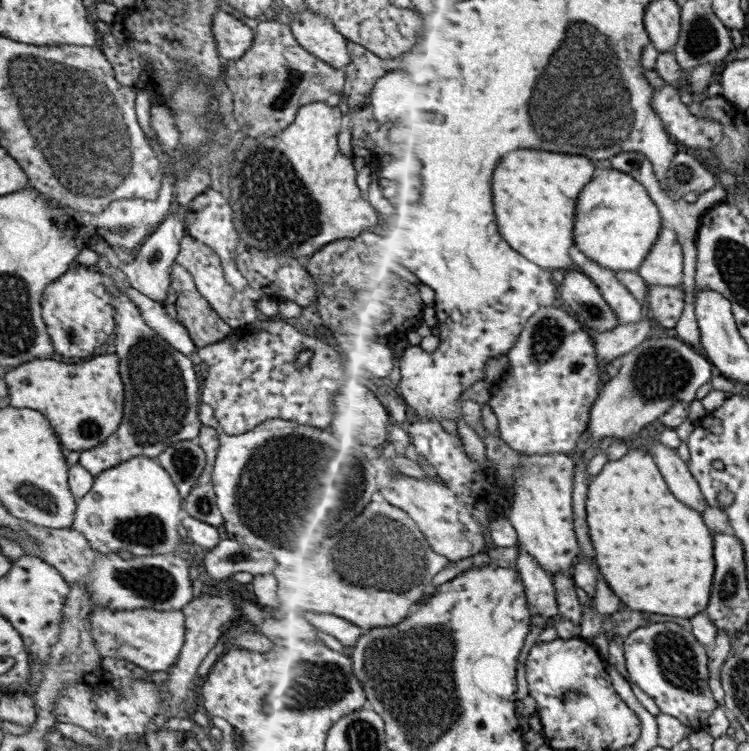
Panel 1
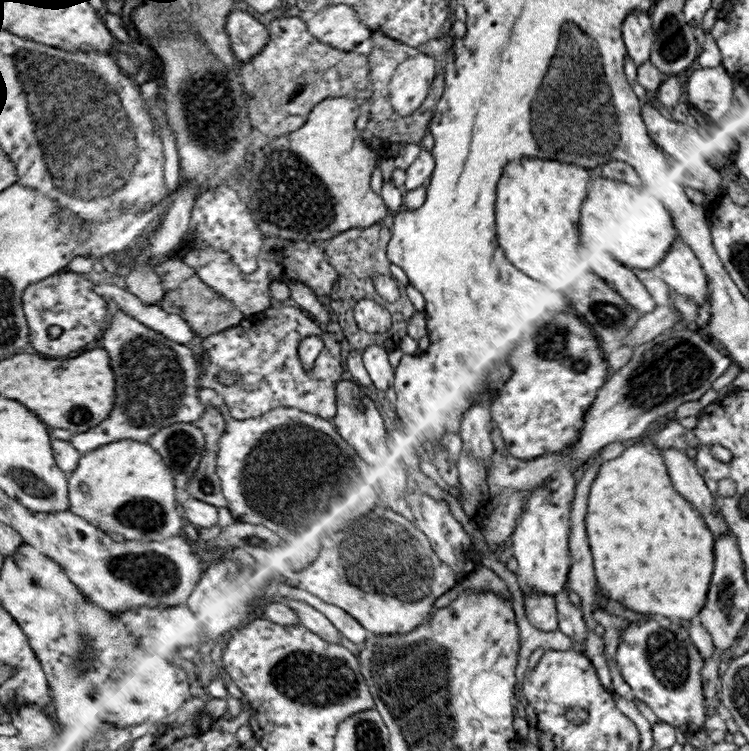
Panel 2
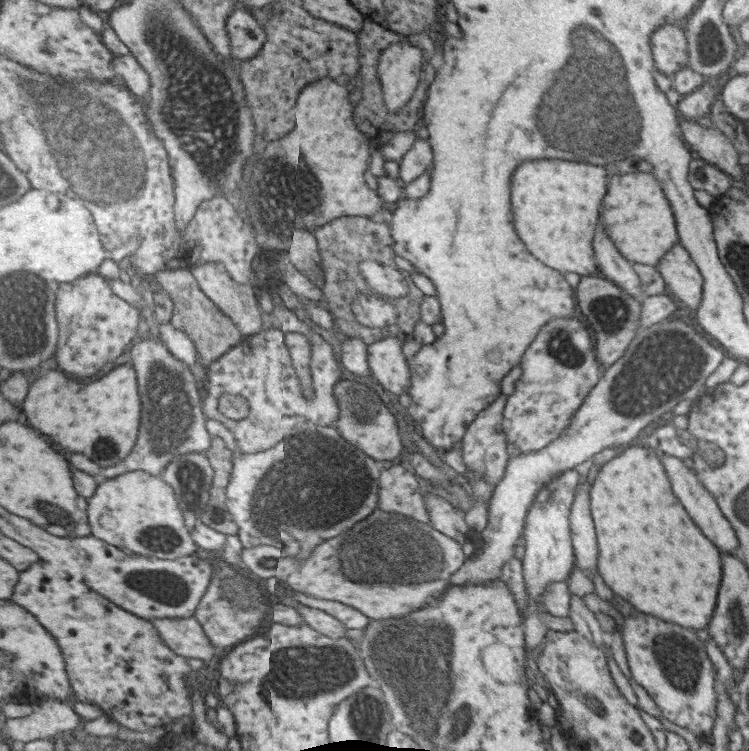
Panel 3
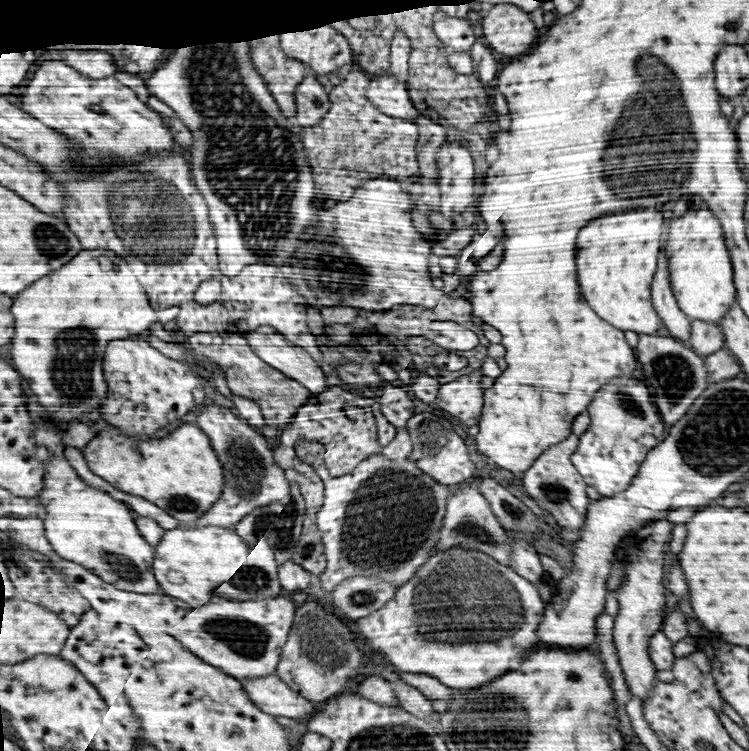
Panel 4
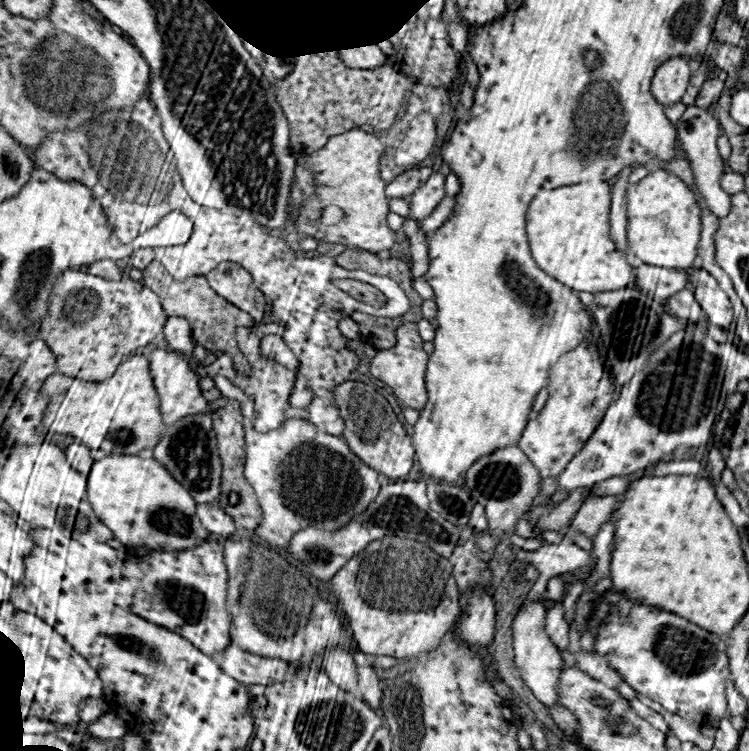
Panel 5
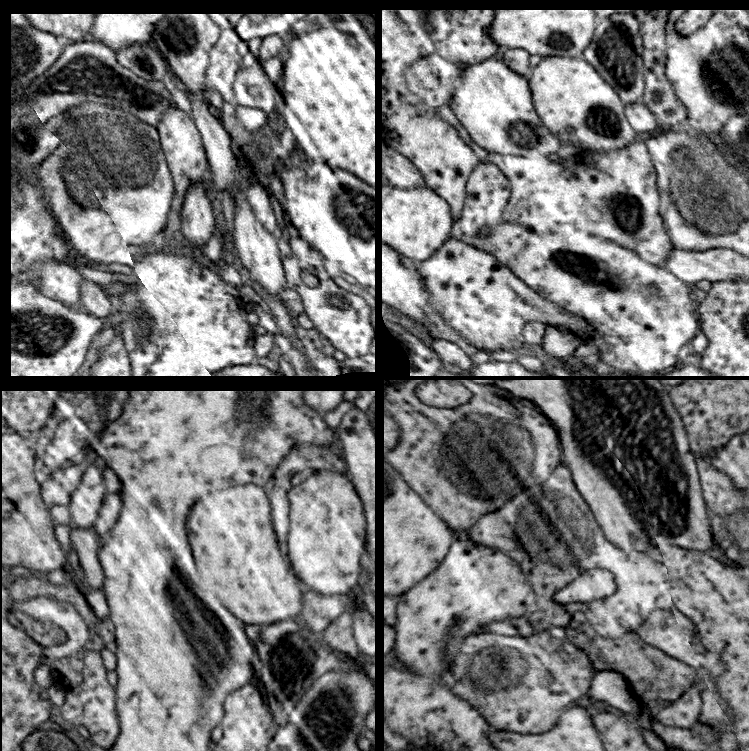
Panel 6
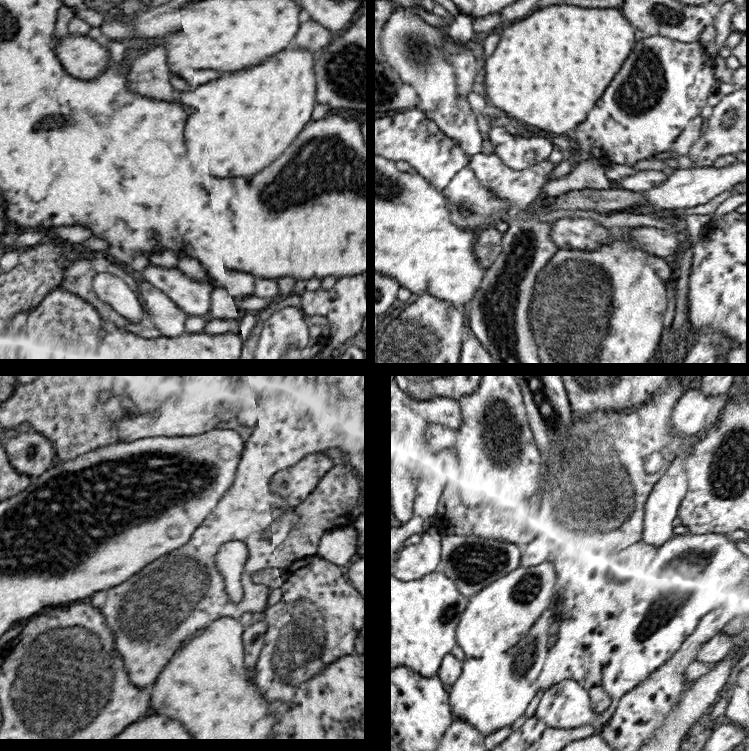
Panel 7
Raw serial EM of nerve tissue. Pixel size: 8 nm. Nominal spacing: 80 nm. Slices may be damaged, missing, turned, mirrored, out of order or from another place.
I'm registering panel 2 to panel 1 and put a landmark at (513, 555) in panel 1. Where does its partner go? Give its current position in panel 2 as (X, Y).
(508, 568)

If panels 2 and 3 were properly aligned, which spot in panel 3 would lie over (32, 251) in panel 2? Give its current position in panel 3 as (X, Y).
(60, 251)

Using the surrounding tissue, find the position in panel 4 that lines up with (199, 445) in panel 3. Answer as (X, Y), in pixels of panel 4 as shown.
(276, 497)

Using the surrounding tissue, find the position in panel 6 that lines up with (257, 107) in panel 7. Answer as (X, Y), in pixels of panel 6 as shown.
(256, 565)

